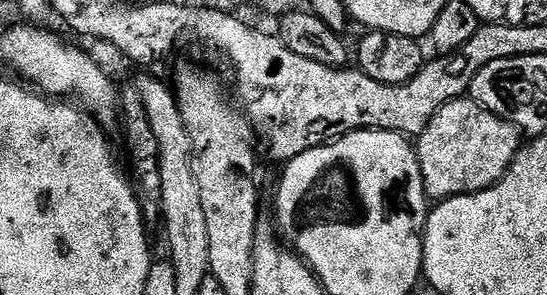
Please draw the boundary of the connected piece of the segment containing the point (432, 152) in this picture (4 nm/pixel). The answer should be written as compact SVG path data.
M470 96L442 105L417 138L419 166L428 198L446 201L448 197L480 193L496 185L519 153L519 137L518 127L493 115L493 111L481 107Z

